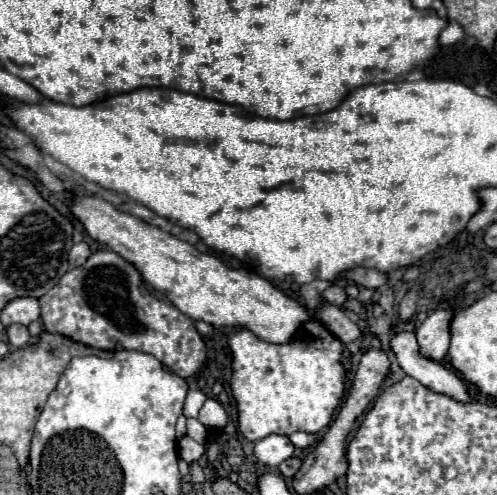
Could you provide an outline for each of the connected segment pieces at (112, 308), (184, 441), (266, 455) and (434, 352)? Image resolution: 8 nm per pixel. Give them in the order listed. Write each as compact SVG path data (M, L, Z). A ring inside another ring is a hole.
M102 248L94 252L84 266L66 272L56 288L40 298L42 324L48 332L58 332L92 348L116 350L118 344L118 350L152 354L178 376L194 376L206 360L206 346L194 322L170 302L142 292L142 286L142 276L134 264L126 262L110 248Z
M182 436L178 440L178 454L184 462L196 462L200 460L200 456L206 452L206 446L204 444L198 444L196 440L192 440L190 436Z
M270 434L258 442L254 442L254 456L266 464L276 468L280 462L288 460L294 454L294 444L286 436Z
M436 310L418 326L416 338L420 344L422 358L430 358L436 362L446 360L450 344L450 320L452 320L452 310Z

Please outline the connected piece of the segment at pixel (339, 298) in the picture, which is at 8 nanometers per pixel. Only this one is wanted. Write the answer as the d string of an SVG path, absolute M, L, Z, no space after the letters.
M334 284L334 286L330 286L328 290L324 290L324 294L322 294L322 298L326 300L326 302L330 302L330 304L334 304L334 306L342 306L344 302L346 302L346 290L342 288L342 286L338 286L338 284Z

